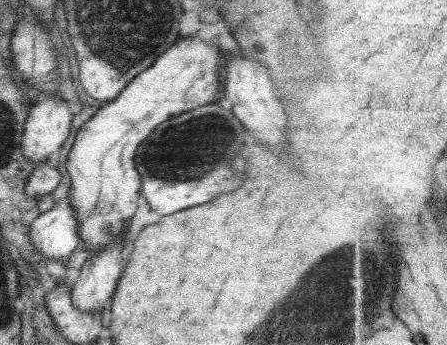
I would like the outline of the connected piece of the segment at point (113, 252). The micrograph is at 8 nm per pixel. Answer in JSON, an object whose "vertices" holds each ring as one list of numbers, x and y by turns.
{"vertices":[[194,34,178,37,154,59,146,70,134,75,114,100,101,104,76,132,73,144,67,153,66,172,70,177,68,205,75,212,79,241,84,244,89,254,80,268,78,278,69,288,70,299,80,312,89,314,89,312,103,311,106,302,113,296,117,278,120,276,120,252,124,248,124,240,131,225,130,218,134,216,138,191,142,186,140,176,134,169,134,153,157,124,214,100,214,94,218,92,220,86,218,70,223,67,222,56,220,56,222,53,224,56,219,46,206,44]]}

